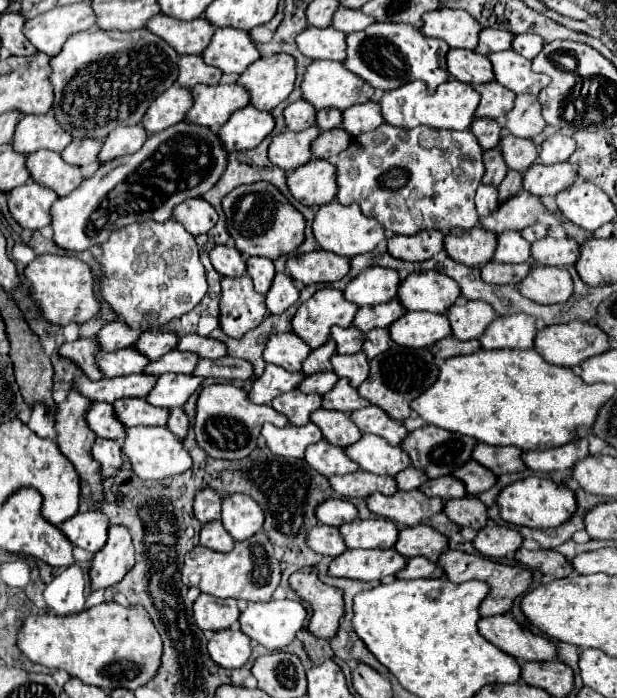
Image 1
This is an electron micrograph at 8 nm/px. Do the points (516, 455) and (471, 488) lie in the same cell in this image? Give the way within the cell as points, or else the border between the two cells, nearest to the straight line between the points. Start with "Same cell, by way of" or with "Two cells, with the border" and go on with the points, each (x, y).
Two cells, with the border (473, 459), (476, 462), (479, 462), (482, 466), (488, 467), (494, 474), (496, 474), (496, 476), (499, 477)

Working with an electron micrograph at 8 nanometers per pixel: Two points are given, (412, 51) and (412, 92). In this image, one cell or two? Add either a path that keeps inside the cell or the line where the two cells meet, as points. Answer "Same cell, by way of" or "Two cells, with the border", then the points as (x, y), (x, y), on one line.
Two cells, with the border (381, 93), (397, 90), (400, 86), (413, 81), (424, 81), (425, 85), (428, 85), (430, 90), (433, 90), (440, 84), (447, 82), (451, 77)

